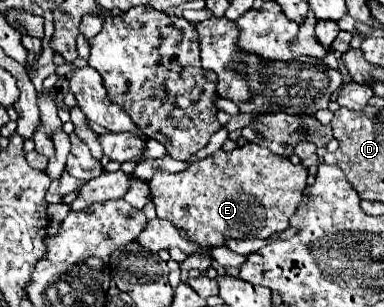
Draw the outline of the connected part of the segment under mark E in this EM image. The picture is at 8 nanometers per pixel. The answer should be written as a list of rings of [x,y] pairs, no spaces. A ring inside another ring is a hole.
[[[245,143],[229,153],[217,151],[197,163],[191,163],[185,171],[171,173],[157,169],[153,179],[149,181],[151,187],[151,201],[155,203],[157,217],[171,221],[177,229],[185,229],[191,241],[213,249],[223,245],[225,239],[267,239],[269,235],[283,231],[289,227],[295,209],[307,201],[305,187],[307,187],[307,169],[303,165],[293,165],[287,157],[271,153],[271,149],[263,149],[253,143]]]

